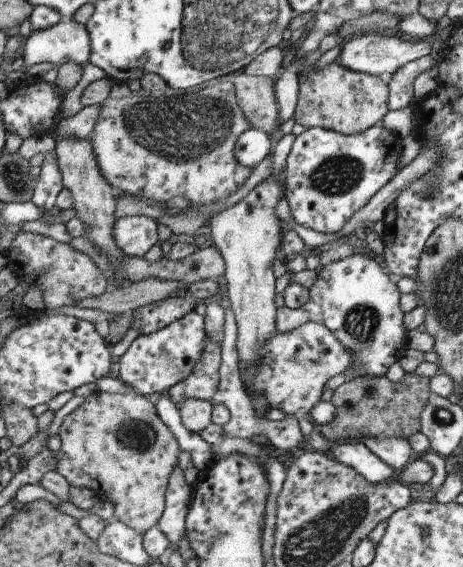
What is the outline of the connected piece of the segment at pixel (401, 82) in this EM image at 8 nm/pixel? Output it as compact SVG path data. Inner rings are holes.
M429 56L418 57L414 61L405 63L393 74L387 77L388 97L386 100L388 110L404 109L414 96L414 79L418 73L426 71L431 66Z

